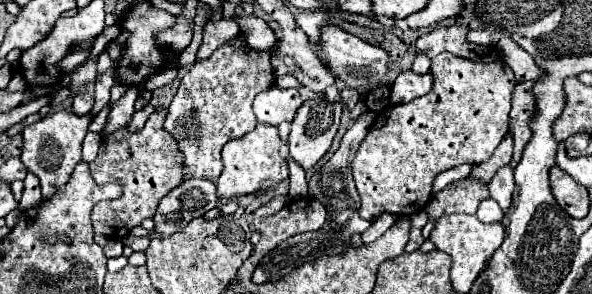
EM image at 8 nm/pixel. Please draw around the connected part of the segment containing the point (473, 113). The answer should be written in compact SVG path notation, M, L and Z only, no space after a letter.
M442 53L432 59L430 73L434 79L432 89L406 105L392 105L384 109L364 137L354 161L352 175L360 195L360 217L372 219L382 213L392 213L406 217L424 209L430 203L430 189L434 177L446 169L452 169L460 163L482 163L492 157L500 139L508 133L508 113L510 97L516 87L512 69L502 61L478 63L452 53Z

